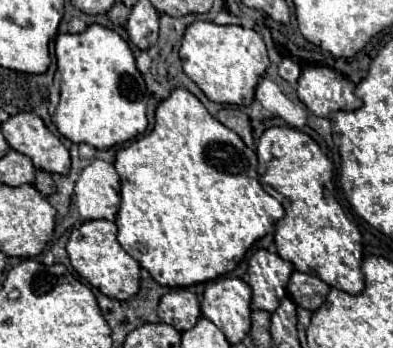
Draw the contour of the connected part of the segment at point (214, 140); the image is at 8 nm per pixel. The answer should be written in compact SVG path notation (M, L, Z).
M175 89L157 107L151 133L117 151L115 169L121 177L117 241L163 287L189 287L227 275L239 265L247 249L285 217L283 205L265 193L257 179L255 151L211 117L187 89Z

